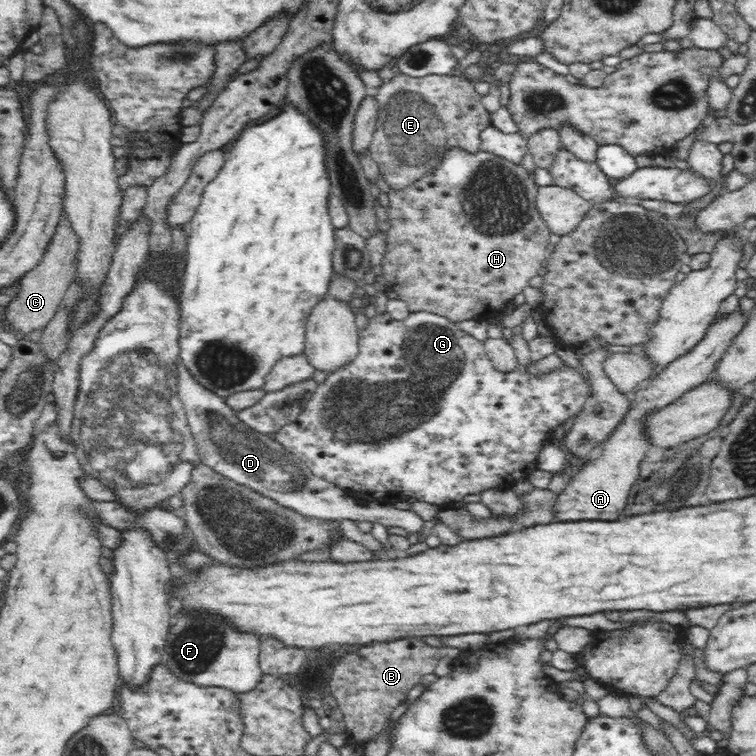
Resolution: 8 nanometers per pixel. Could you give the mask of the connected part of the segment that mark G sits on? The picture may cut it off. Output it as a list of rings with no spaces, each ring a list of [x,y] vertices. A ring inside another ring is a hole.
[[[380,311],[374,318],[369,318],[368,325],[359,330],[359,335],[357,355],[344,366],[329,373],[316,388],[316,392],[308,400],[302,412],[295,416],[290,424],[276,431],[273,439],[290,454],[298,456],[302,463],[311,470],[314,477],[334,484],[341,489],[342,493],[352,492],[352,490],[364,492],[368,498],[372,496],[372,502],[376,502],[376,498],[386,498],[386,496],[390,498],[410,496],[410,498],[416,498],[416,501],[442,506],[442,504],[452,504],[452,502],[461,503],[467,495],[481,494],[497,486],[502,488],[502,484],[506,482],[524,480],[536,468],[540,450],[544,444],[553,439],[554,430],[562,424],[569,425],[572,419],[576,418],[578,412],[584,408],[591,391],[591,386],[584,380],[580,371],[567,364],[545,373],[541,372],[538,376],[527,371],[522,372],[517,368],[498,371],[486,354],[481,340],[462,330],[458,323],[431,312],[411,312],[410,316],[404,320],[396,320],[386,311]]]

